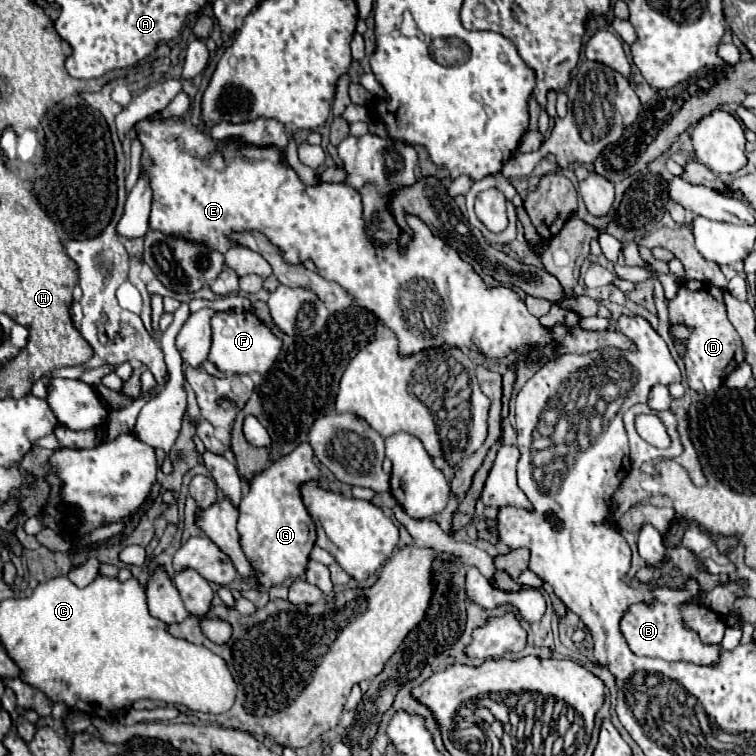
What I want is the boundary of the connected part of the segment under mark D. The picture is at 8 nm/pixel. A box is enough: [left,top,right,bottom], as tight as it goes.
[669,280,745,374]

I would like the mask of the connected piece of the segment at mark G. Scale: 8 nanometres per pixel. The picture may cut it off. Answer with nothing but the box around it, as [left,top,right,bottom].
[237,442,329,588]

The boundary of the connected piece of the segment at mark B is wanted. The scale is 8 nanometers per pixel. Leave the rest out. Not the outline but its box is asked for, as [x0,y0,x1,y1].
[621,580,741,664]

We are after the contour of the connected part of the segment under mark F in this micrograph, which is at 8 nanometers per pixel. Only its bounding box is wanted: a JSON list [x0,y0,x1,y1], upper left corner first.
[209,312,281,374]

